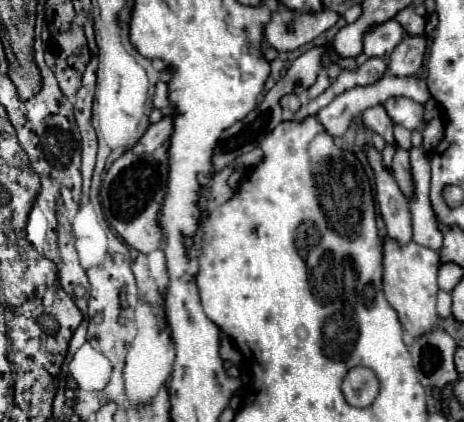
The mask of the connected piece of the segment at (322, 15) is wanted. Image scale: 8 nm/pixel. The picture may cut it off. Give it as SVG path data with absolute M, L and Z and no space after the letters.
M292 9L276 11L264 29L266 43L278 51L298 49L316 39L326 29L334 27L340 15L334 9L322 9L316 13L300 13Z

